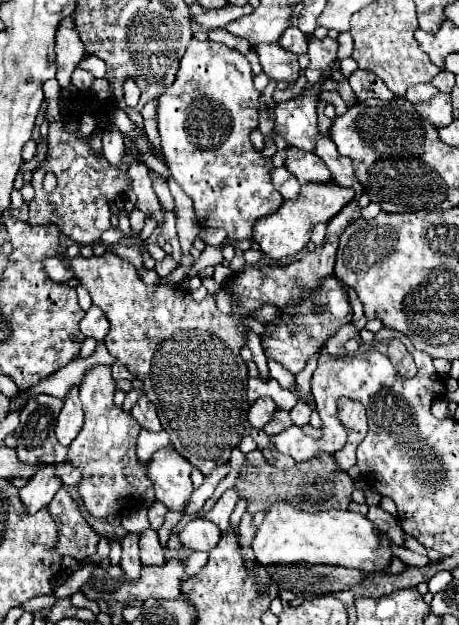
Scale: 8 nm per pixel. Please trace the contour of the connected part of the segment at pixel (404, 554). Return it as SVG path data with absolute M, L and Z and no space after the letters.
M393 542L390 543L390 549L394 556L399 557L409 566L423 567L432 562L427 556L415 553L405 546L397 546Z

